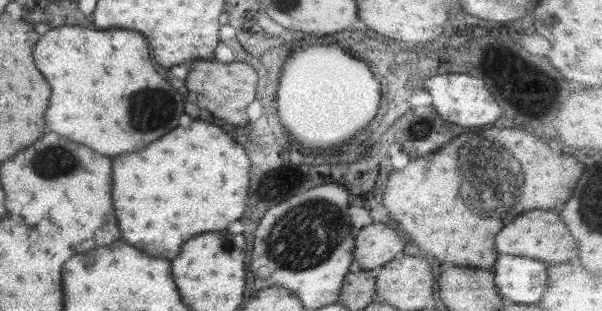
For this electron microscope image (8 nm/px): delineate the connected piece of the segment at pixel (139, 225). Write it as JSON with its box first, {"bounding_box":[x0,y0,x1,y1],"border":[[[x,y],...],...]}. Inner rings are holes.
{"bounding_box":[112,121,248,259],"border":[[[194,121],[188,129],[176,127],[148,147],[112,157],[112,205],[118,219],[122,239],[152,257],[174,259],[186,239],[198,233],[222,231],[232,221],[240,219],[246,209],[248,169],[246,153],[222,129],[204,127],[210,123]]]}

